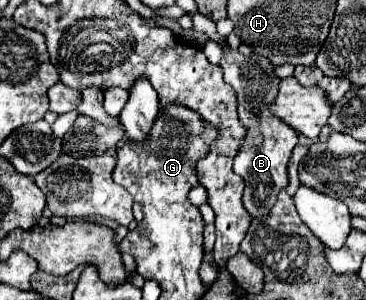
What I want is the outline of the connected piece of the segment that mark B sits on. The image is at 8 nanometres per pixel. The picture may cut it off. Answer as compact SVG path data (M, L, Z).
M226 48L220 66L224 70L224 80L238 94L238 120L248 130L242 140L242 148L234 158L234 172L240 174L246 182L244 204L250 216L266 216L272 210L278 192L288 186L286 166L294 146L298 144L298 132L286 122L282 122L278 116L274 116L270 110L270 104L278 96L280 78L276 76L274 66L268 58L258 54L246 56L238 50Z

